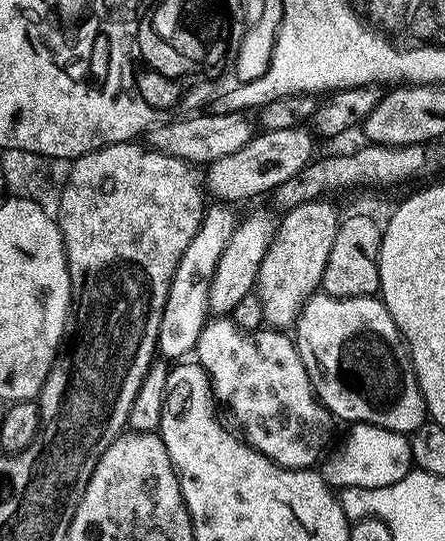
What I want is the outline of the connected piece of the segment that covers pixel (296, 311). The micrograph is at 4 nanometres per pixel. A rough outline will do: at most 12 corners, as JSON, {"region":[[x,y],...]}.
{"region":[[328,200],[289,210],[255,296],[285,331],[318,292],[339,216]]}

